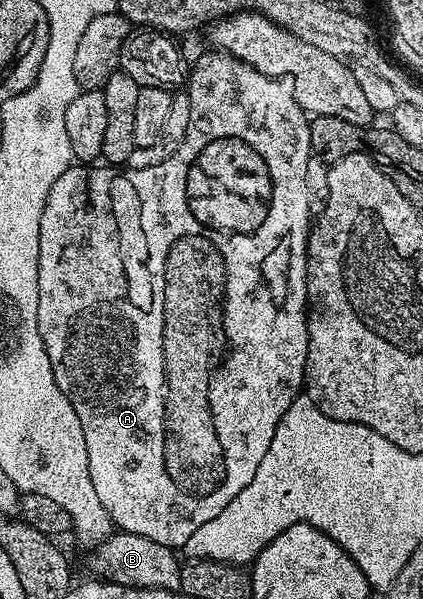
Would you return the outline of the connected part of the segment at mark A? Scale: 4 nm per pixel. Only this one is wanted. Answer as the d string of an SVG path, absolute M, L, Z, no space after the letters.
M209 52L193 63L188 79L188 93L192 104L192 121L188 124L188 132L178 145L178 150L168 160L156 164L152 168L111 168L106 164L74 164L69 170L52 184L52 192L48 192L44 212L40 216L40 260L38 261L38 327L44 340L44 348L48 352L48 360L52 364L52 372L60 392L68 396L72 408L76 408L76 416L80 416L80 428L84 428L84 444L88 448L88 472L92 476L92 488L96 488L96 496L100 496L100 504L108 512L111 523L119 531L148 536L148 540L156 540L156 544L164 544L171 548L185 547L188 536L212 520L212 516L220 516L221 510L228 505L228 500L240 496L243 488L248 488L252 476L256 476L256 468L260 468L260 460L264 460L264 452L268 452L268 444L272 444L272 436L276 436L276 424L288 412L288 408L299 397L306 376L306 353L308 352L308 332L306 331L306 240L310 237L312 214L310 218L310 189L306 187L306 173L312 157L310 148L310 122L306 111L298 107L291 87L279 84L266 74L261 74L247 62L233 58L231 54Z

